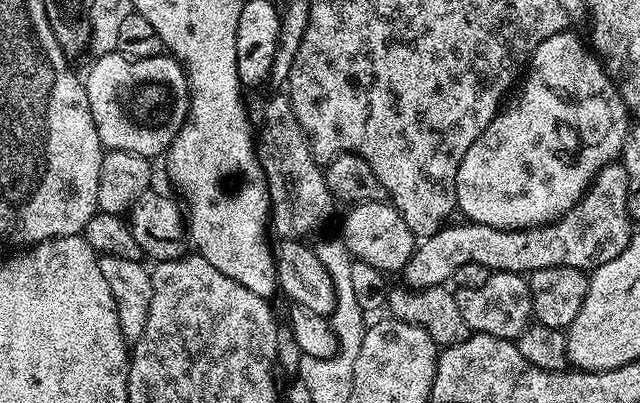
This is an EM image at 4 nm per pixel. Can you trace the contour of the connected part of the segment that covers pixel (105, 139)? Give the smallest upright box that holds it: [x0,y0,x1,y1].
[84,52,188,159]

